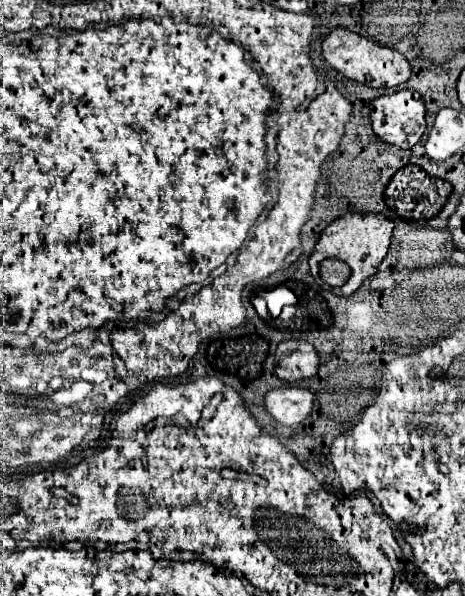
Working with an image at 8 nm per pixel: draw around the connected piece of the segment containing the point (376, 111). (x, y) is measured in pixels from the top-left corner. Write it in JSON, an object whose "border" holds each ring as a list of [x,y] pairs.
{"border":[[[396,91],[368,103],[374,135],[394,147],[410,149],[426,131],[424,103],[418,93]]]}

